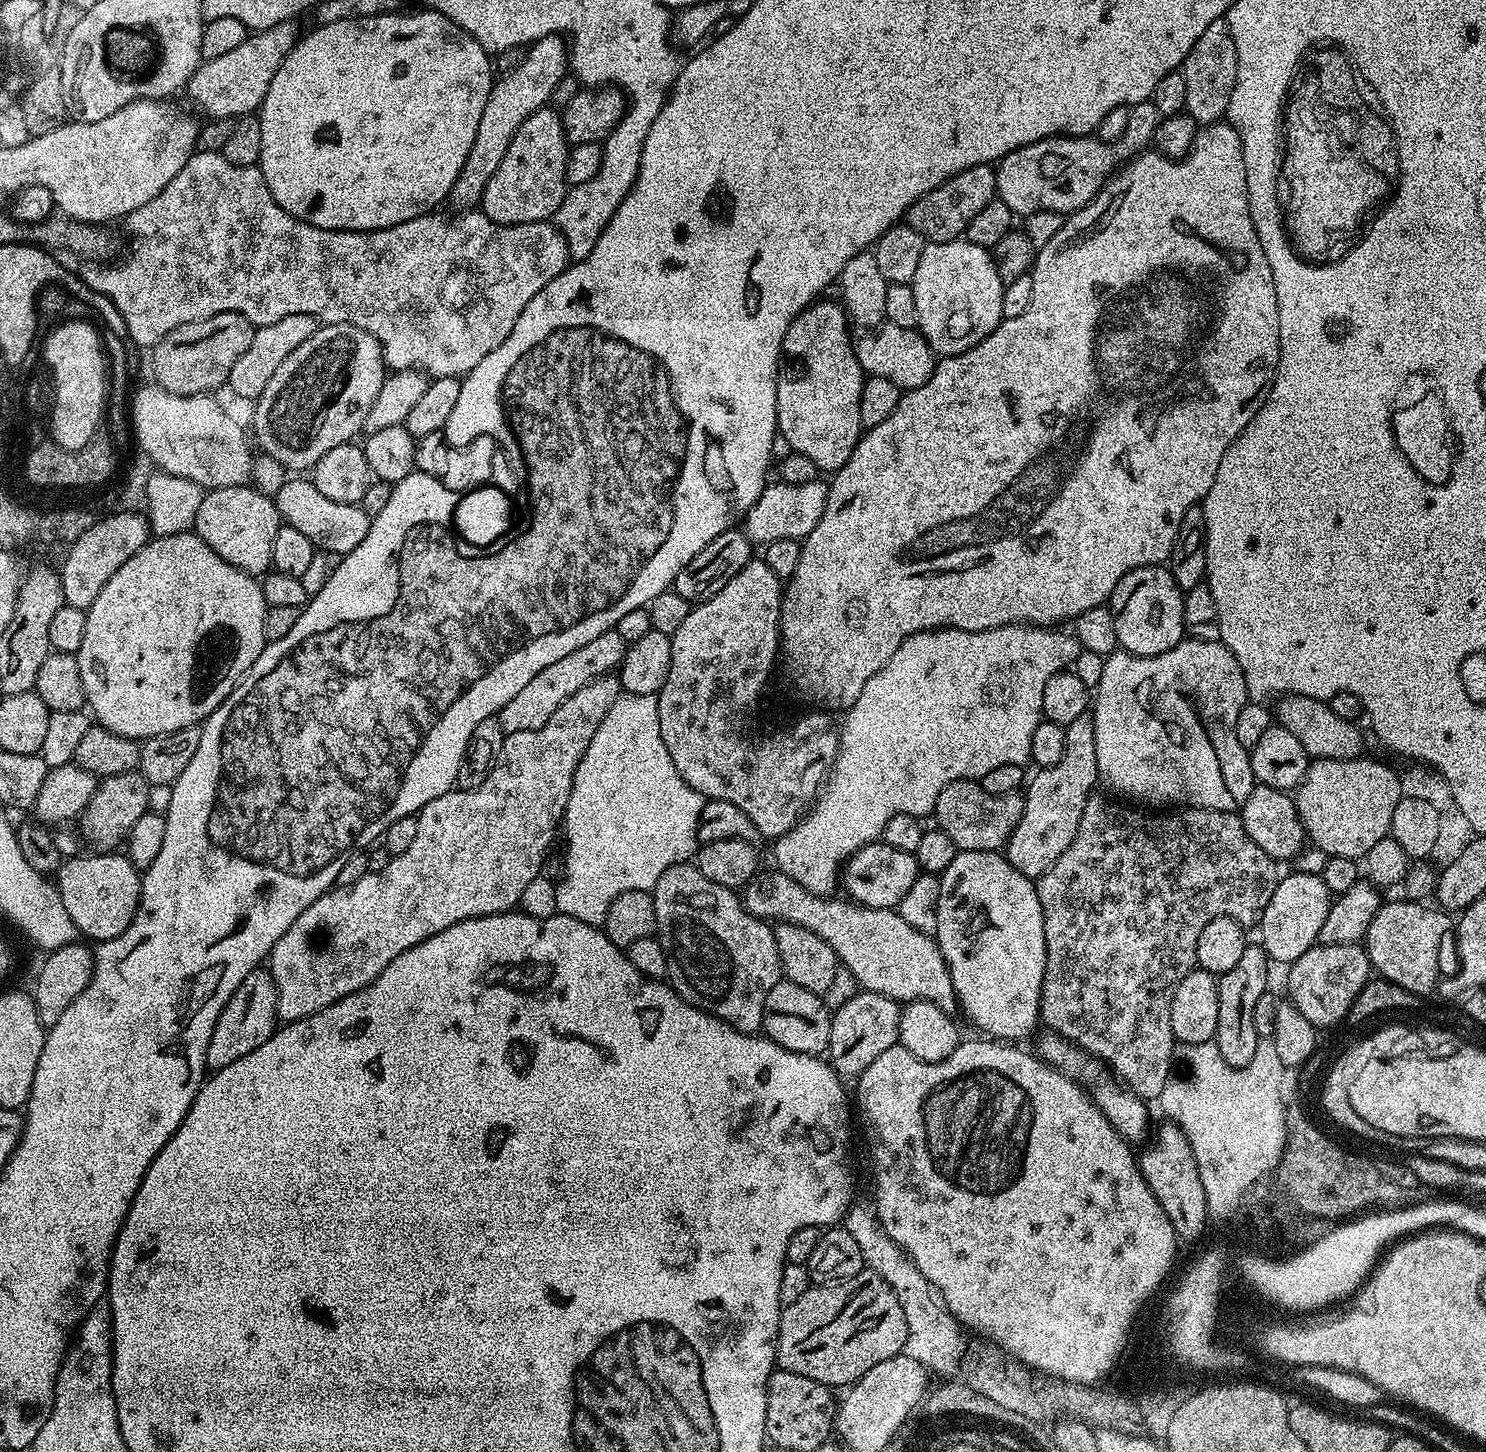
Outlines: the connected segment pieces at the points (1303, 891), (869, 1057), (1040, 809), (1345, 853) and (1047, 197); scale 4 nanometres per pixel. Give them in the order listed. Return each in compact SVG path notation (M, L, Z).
M1295 870L1289 872L1289 876L1288 873L1281 875L1258 925L1258 940L1264 953L1268 955L1269 961L1276 963L1277 960L1283 966L1291 966L1319 941L1322 922L1326 922L1330 903L1330 893L1321 875L1311 876Z
M860 990L832 1012L826 1059L837 1076L859 1077L860 1073L866 1070L866 1066L870 1066L870 1062L878 1058L878 1054L893 1048L900 1039L900 1010L901 1005L897 1001L882 994Z
M1085 714L1082 718L1074 718L1074 722L1066 725L1065 750L1062 758L1049 768L1039 769L1035 774L1037 776L1033 780L1031 777L1023 789L1024 813L1022 818L1018 818L1018 826L1014 826L1010 834L1006 855L1014 870L1039 878L1042 874L1046 874L1046 870L1050 870L1050 866L1054 866L1054 862L1058 862L1058 858L1062 858L1062 854L1066 854L1070 842L1074 842L1078 834L1078 822L1082 822L1082 810L1086 810L1086 802L1094 794L1095 788L1092 787L1098 784L1100 771L1098 754L1094 750L1094 722L1091 715Z
M1313 759L1309 763L1304 780L1299 788L1295 789L1294 799L1296 809L1300 815L1300 821L1304 827L1307 839L1315 847L1326 850L1329 857L1352 859L1359 861L1368 851L1383 838L1387 837L1391 830L1391 819L1394 808L1401 798L1400 776L1398 772L1388 764L1380 760L1318 760Z
M1150 103L1131 105L1124 133L1113 144L1092 136L1052 136L1030 146L1022 146L1006 154L995 165L996 195L1020 218L1027 218L1038 210L1054 210L1071 214L1089 204L1105 180L1125 162L1141 155L1153 143L1158 123L1156 107Z

